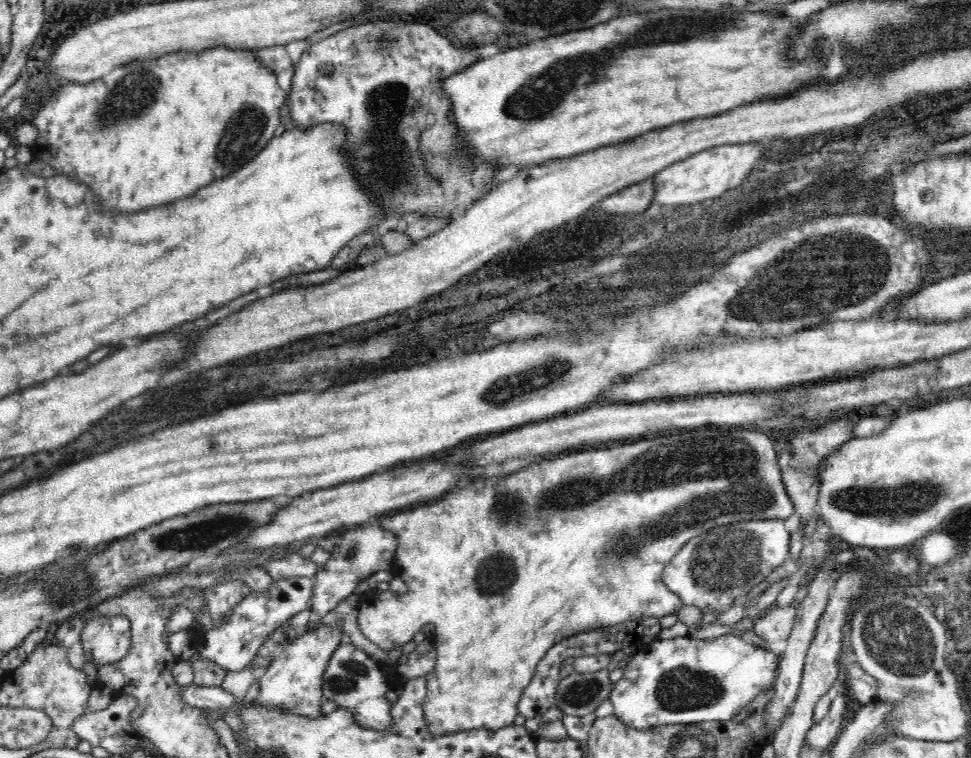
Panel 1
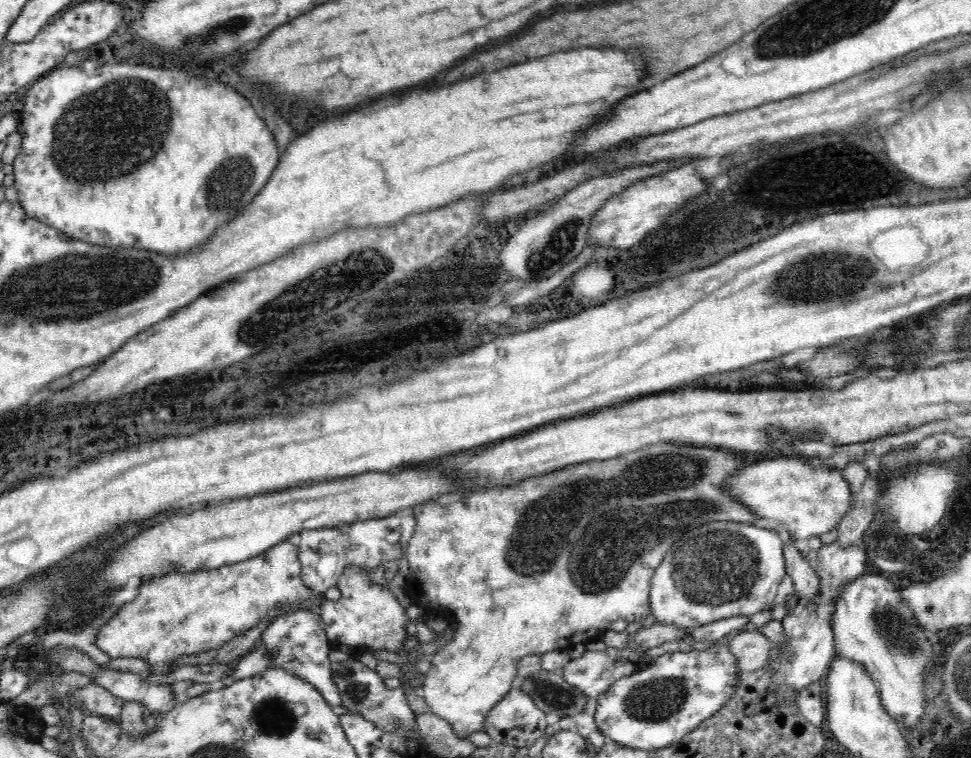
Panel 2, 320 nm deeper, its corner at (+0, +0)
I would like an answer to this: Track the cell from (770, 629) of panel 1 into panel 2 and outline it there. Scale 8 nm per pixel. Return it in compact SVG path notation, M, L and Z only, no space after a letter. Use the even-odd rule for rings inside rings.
M759 630L740 631L729 637L730 653L736 657L737 669L741 674L762 669L772 656L771 641Z

